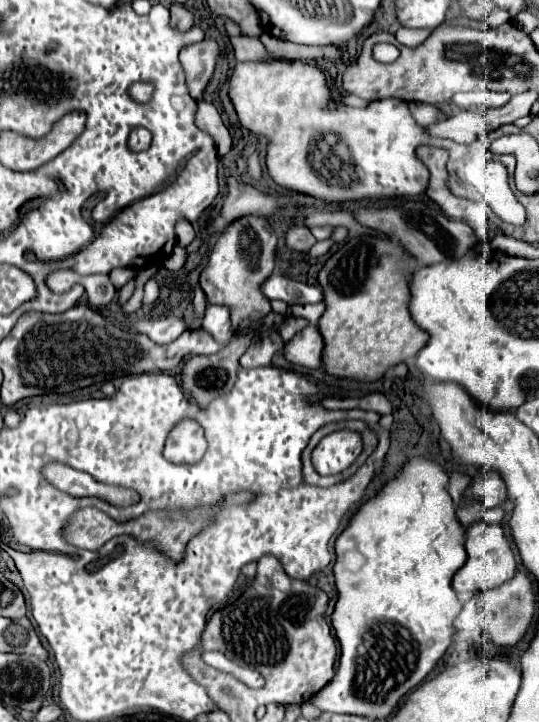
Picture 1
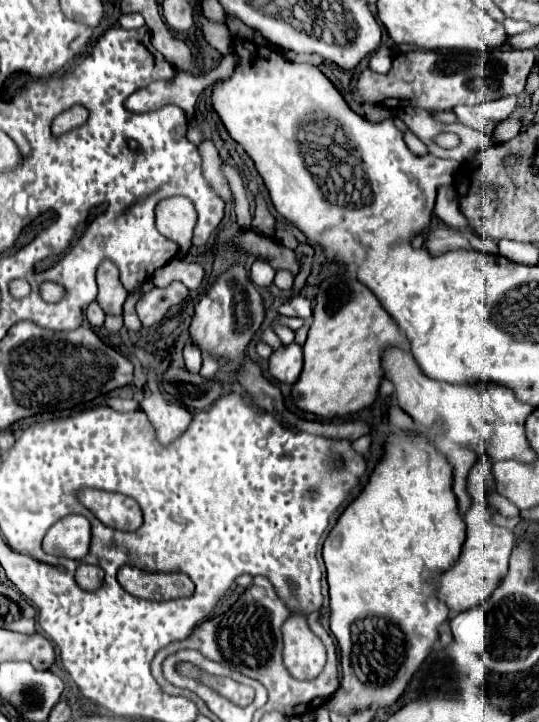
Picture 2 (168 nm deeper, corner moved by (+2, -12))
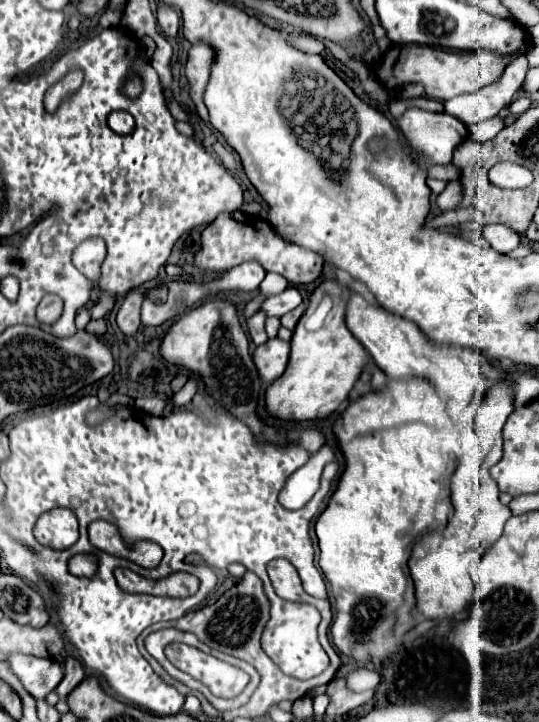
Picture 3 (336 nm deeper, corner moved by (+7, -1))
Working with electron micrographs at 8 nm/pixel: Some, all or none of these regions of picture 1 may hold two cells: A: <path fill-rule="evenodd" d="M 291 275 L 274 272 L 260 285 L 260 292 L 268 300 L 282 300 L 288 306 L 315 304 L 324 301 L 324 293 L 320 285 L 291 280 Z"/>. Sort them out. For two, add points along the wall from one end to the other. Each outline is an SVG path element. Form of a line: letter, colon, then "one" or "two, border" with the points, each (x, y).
A: one

